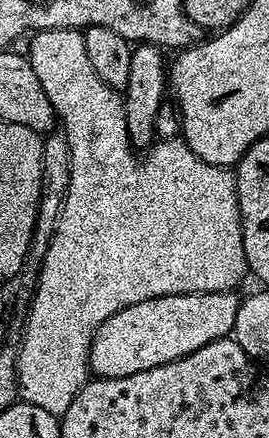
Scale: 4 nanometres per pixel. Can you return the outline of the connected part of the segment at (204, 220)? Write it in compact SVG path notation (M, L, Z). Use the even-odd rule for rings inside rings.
M51 28L45 32L35 33L31 37L32 45L26 49L26 55L30 63L34 66L34 74L38 74L38 82L42 82L42 90L46 90L46 98L50 98L50 102L54 106L59 123L62 125L63 135L68 137L68 145L70 146L70 182L68 183L68 193L64 199L64 205L60 207L58 214L58 222L54 226L54 234L48 243L48 249L44 255L44 259L38 265L40 277L36 280L36 293L32 296L32 305L28 308L28 321L24 324L24 337L18 343L18 351L16 353L16 387L18 389L18 396L21 401L30 406L38 406L38 410L46 410L54 417L63 416L66 410L70 410L70 402L74 402L74 398L78 394L78 390L82 390L82 386L87 384L90 379L90 369L88 363L88 355L91 354L91 344L95 338L95 332L106 318L110 318L112 314L118 313L124 307L132 306L134 303L144 302L146 299L154 299L164 295L182 295L188 292L231 292L239 289L238 286L243 282L244 276L248 272L248 263L246 262L246 254L244 253L244 243L242 242L242 226L240 225L240 207L238 206L238 198L236 197L236 178L229 169L219 168L210 162L202 162L202 158L198 158L198 154L194 154L194 150L190 150L190 146L185 144L183 139L177 138L175 140L160 140L153 143L152 147L147 149L145 160L139 160L137 153L132 147L130 138L126 134L126 114L124 113L124 101L121 93L115 88L106 86L106 82L102 82L102 78L98 78L98 74L94 74L94 66L90 66L90 58L86 58L86 42L84 41L83 31L74 28Z

